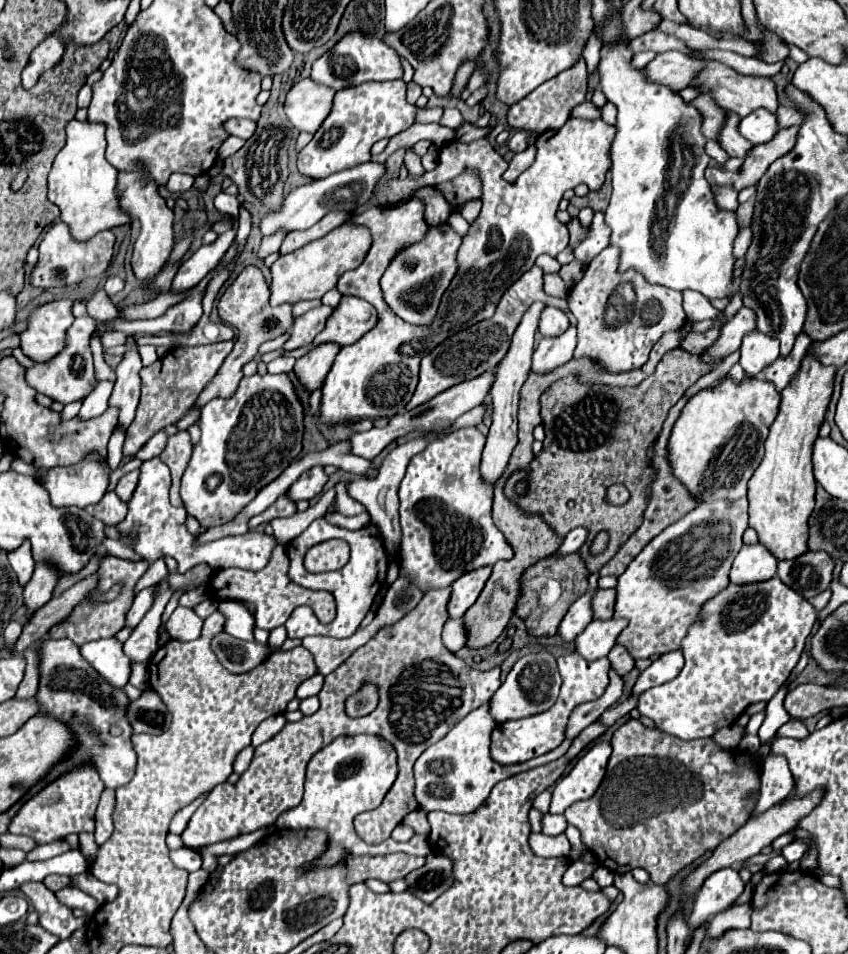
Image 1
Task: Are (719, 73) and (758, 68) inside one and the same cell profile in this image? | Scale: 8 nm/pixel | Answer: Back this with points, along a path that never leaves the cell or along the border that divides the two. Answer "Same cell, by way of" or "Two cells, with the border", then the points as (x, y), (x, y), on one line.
Two cells, with the border (703, 60), (714, 59), (714, 61), (723, 63), (725, 66), (741, 74), (773, 77)

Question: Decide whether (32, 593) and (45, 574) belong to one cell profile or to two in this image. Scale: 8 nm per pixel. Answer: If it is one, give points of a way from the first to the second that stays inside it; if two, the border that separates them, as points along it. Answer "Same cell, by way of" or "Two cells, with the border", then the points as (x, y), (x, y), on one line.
Same cell, by way of (38, 582)

